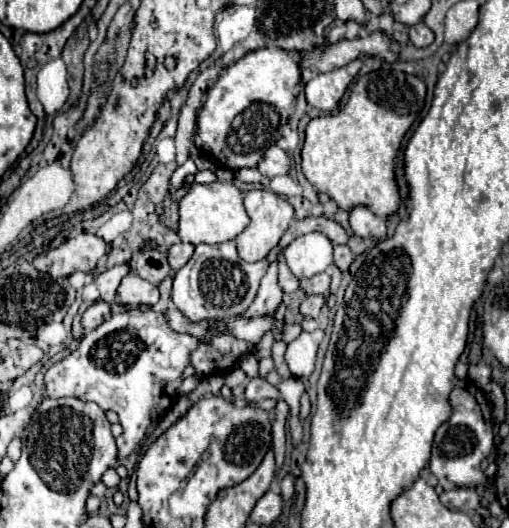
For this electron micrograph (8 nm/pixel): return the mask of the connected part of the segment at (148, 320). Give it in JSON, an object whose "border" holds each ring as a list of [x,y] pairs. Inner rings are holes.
{"border":[[[129,309],[111,315],[109,321],[85,333],[75,351],[47,369],[47,397],[79,397],[95,401],[103,411],[115,411],[123,427],[121,439],[115,439],[117,453],[119,459],[125,459],[137,449],[147,429],[177,401],[181,373],[197,345],[199,339],[175,333],[167,325],[165,315],[153,309]]]}

